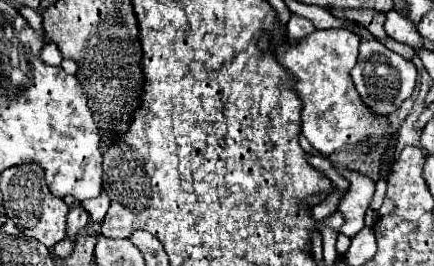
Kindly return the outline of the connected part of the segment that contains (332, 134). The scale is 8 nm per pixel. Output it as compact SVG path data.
M348 29L314 31L298 43L284 43L278 47L278 59L286 63L286 69L298 79L296 89L304 103L302 109L302 135L324 157L340 149L358 149L362 155L370 155L376 145L388 135L388 115L374 113L358 95L350 71L358 61L360 35Z

